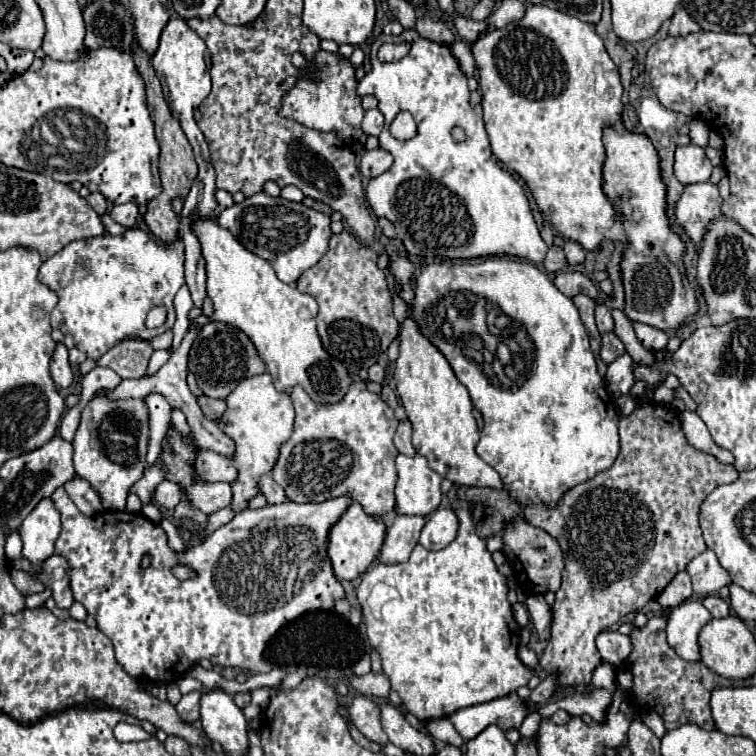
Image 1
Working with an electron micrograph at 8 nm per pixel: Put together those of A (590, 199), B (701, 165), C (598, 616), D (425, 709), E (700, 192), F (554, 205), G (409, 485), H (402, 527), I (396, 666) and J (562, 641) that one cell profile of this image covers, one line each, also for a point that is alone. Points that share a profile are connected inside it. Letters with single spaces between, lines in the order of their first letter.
A F
B
C J
D I
E
G
H

